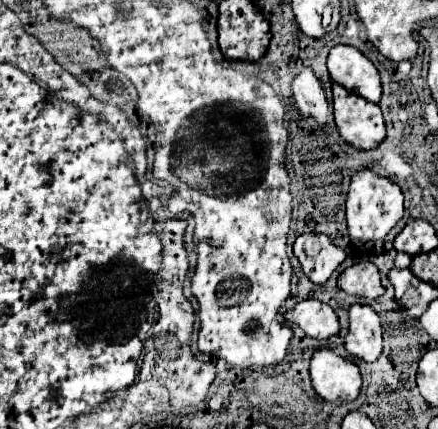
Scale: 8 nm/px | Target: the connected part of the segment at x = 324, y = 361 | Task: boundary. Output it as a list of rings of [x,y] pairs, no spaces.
[[[317,349],[313,353],[311,381],[317,395],[329,403],[353,401],[361,389],[359,367],[331,349]]]

